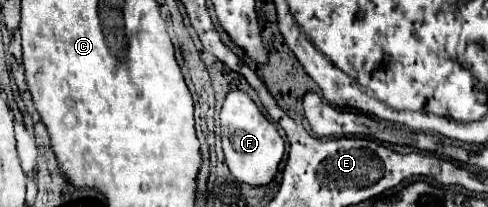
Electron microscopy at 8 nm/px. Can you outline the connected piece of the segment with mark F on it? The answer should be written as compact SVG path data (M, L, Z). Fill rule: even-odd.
M230 91L220 111L220 127L222 127L222 149L226 155L226 163L230 173L246 185L258 187L268 185L278 171L278 165L284 155L284 139L280 137L276 125L262 115L256 103L242 91Z

